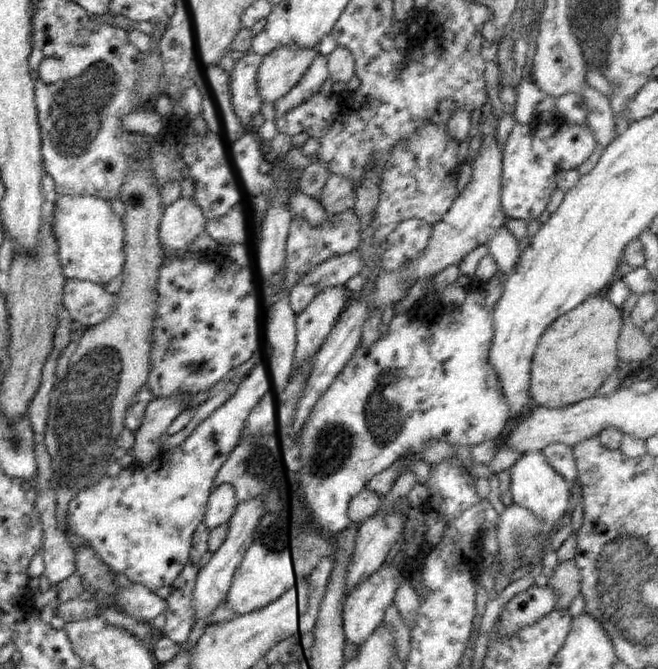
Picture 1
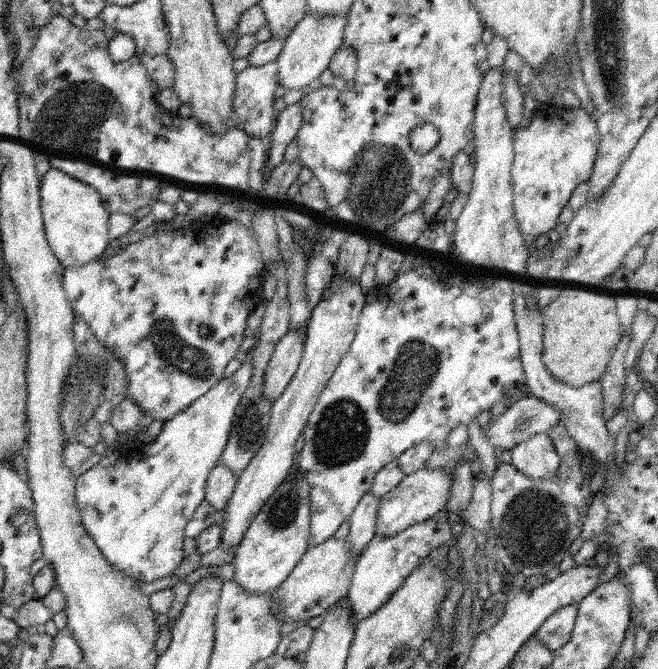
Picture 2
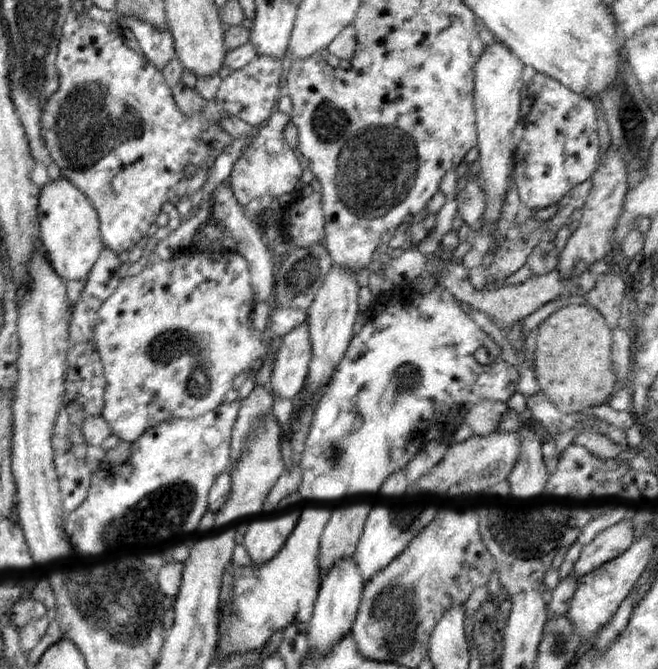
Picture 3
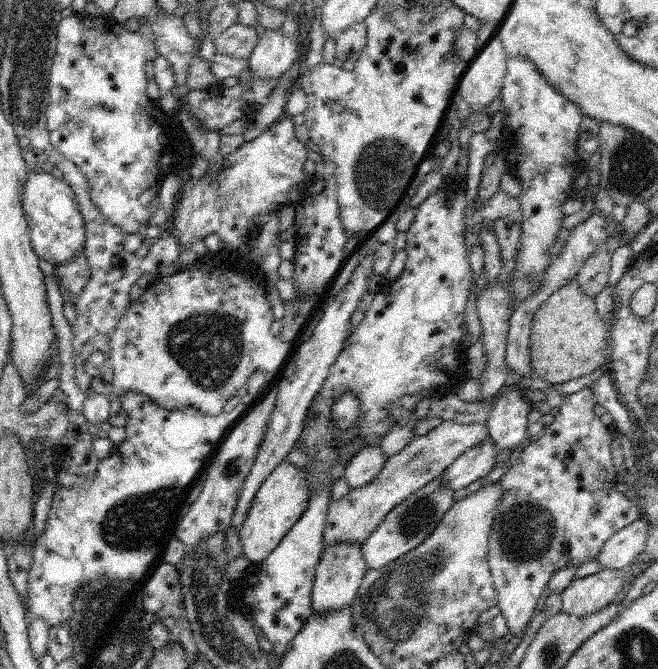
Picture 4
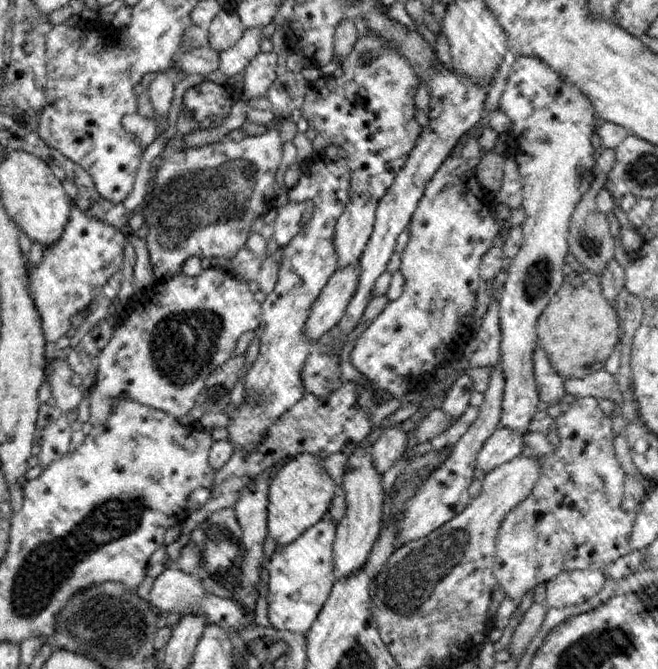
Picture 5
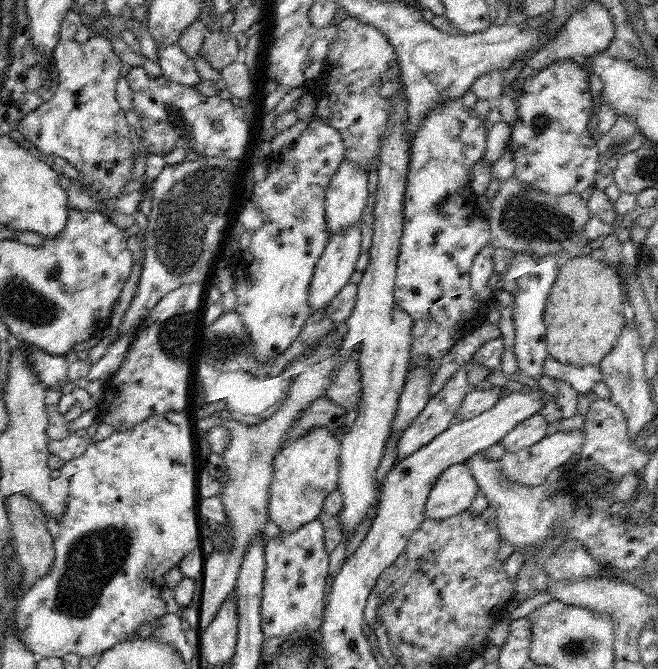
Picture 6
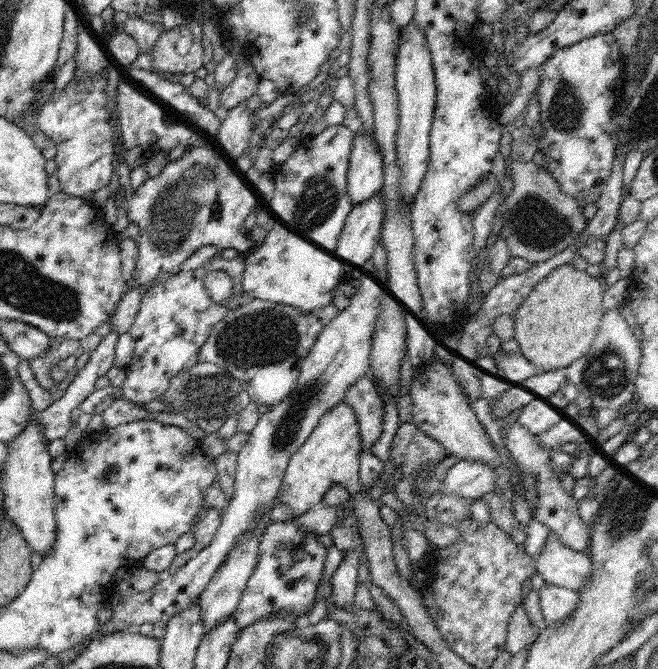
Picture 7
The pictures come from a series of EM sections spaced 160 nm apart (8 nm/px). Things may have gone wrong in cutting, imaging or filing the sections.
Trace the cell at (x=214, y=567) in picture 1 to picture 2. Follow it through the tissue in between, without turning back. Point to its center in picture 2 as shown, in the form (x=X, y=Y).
(x=333, y=323)

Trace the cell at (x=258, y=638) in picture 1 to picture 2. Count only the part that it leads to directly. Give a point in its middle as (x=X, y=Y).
(x=324, y=575)

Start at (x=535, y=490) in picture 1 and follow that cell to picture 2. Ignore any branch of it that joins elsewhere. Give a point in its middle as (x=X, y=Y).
(x=537, y=457)

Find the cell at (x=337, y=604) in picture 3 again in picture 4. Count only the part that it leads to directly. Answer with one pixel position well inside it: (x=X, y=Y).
(x=343, y=566)

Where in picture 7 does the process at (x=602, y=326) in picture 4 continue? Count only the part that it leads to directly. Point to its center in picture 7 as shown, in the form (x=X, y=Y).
(x=554, y=327)

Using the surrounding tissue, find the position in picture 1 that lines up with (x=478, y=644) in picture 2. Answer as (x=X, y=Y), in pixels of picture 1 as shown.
(x=469, y=650)

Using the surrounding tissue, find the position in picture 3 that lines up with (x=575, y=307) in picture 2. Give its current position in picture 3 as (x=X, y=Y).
(x=573, y=337)

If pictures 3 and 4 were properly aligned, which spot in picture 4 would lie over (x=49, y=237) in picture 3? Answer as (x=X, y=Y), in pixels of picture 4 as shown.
(x=40, y=235)

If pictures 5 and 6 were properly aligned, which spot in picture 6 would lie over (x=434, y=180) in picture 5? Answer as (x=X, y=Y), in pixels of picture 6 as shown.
(x=421, y=175)

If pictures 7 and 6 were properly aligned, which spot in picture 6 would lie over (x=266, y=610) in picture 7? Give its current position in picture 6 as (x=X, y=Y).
(x=275, y=613)

